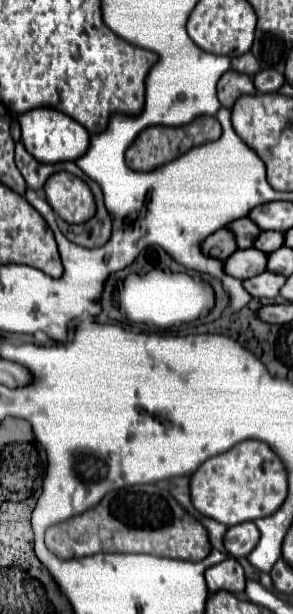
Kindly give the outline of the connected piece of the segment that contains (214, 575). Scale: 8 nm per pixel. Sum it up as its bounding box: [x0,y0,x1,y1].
[206,558,246,594]

